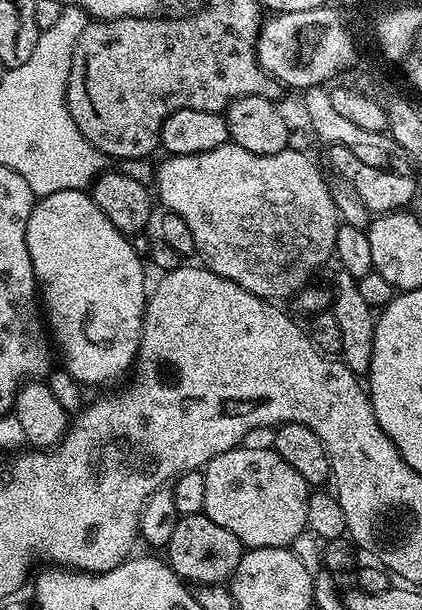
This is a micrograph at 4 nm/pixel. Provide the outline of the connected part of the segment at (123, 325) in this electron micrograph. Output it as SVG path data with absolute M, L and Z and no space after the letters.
M70 189L69 191L57 191L53 195L36 200L27 224L27 246L29 247L29 259L33 263L37 289L41 294L41 305L45 310L45 321L49 326L50 336L57 346L58 356L59 353L63 356L62 368L67 369L69 375L73 375L73 379L77 379L79 384L84 387L107 385L110 381L117 380L118 377L126 378L132 372L135 358L139 356L139 340L143 334L143 313L147 310L149 296L149 281L147 285L147 277L143 274L144 258L139 257L134 251L128 234L117 231L117 227L113 227L113 223L109 223L109 219L105 219L105 211L101 211L101 207L97 207L97 203L93 203L90 192Z

